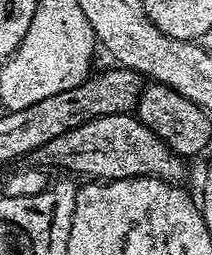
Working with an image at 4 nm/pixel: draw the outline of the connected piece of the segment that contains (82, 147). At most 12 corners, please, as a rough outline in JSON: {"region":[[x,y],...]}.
{"region":[[110,114],[32,152],[96,182],[180,182],[185,157],[135,115]]}

